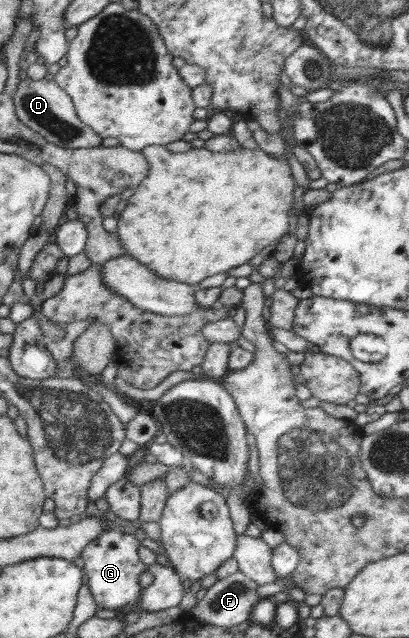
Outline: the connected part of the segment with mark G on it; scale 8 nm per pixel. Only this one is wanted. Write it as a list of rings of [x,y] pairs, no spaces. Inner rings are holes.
[[[107,530],[84,547],[81,557],[83,558],[83,572],[85,583],[88,584],[91,594],[97,603],[97,609],[126,610],[135,609],[135,603],[139,600],[142,587],[139,584],[139,576],[149,571],[149,566],[141,562],[139,558],[139,546],[141,542],[136,535],[127,535]]]

